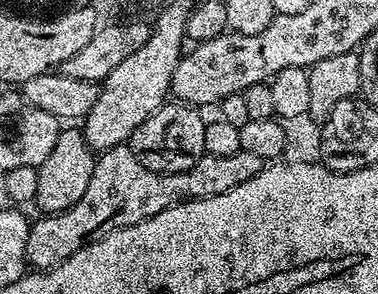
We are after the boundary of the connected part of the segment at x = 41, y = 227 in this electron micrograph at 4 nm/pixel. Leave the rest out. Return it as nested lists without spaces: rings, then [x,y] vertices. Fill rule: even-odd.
[[[127,145],[107,149],[96,156],[91,181],[83,197],[79,197],[71,209],[54,215],[42,214],[37,217],[41,219],[34,218],[30,222],[25,262],[30,268],[49,271],[67,261],[67,257],[79,253],[79,249],[87,244],[107,237],[107,233],[115,233],[115,229],[147,221],[147,217],[155,217],[155,213],[163,213],[163,209],[185,203],[188,199],[206,199],[227,193],[227,189],[235,189],[235,185],[251,181],[251,177],[266,165],[266,160],[256,153],[241,150],[231,153],[231,157],[206,154],[183,173],[155,173],[147,169],[147,165],[143,165]]]

